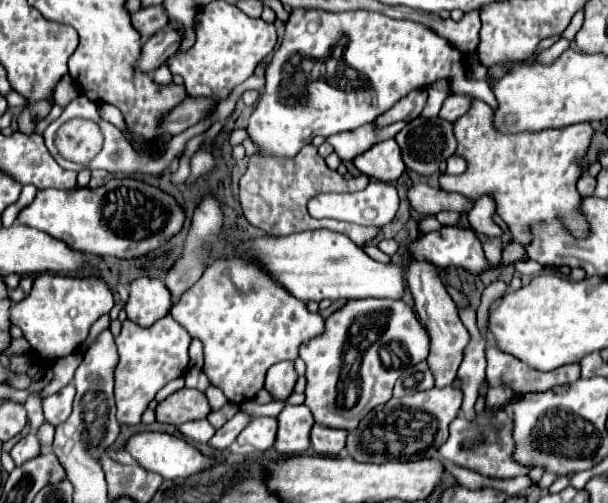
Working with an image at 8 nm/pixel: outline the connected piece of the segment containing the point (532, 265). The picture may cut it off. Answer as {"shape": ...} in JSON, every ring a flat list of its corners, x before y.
{"shape":[[526,260,526,262,516,262,514,264,514,268,516,268,516,274,520,274,522,278,526,278,528,280,528,276,534,276,536,272,542,272,544,270,544,266,538,266,536,262,532,262,532,260]]}

